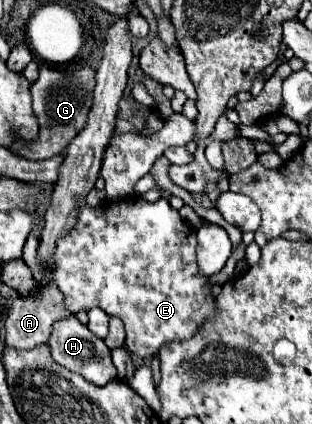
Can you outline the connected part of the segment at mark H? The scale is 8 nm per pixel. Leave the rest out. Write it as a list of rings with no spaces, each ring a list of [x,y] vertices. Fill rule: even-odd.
[[[66,317],[66,319],[54,323],[48,347],[50,347],[56,363],[82,375],[84,379],[88,379],[90,383],[94,383],[98,387],[104,387],[106,383],[110,383],[118,377],[116,367],[114,367],[112,357],[110,357],[110,349],[106,347],[106,343],[102,339],[98,339],[94,333],[90,333],[88,327],[82,325],[76,317]]]

